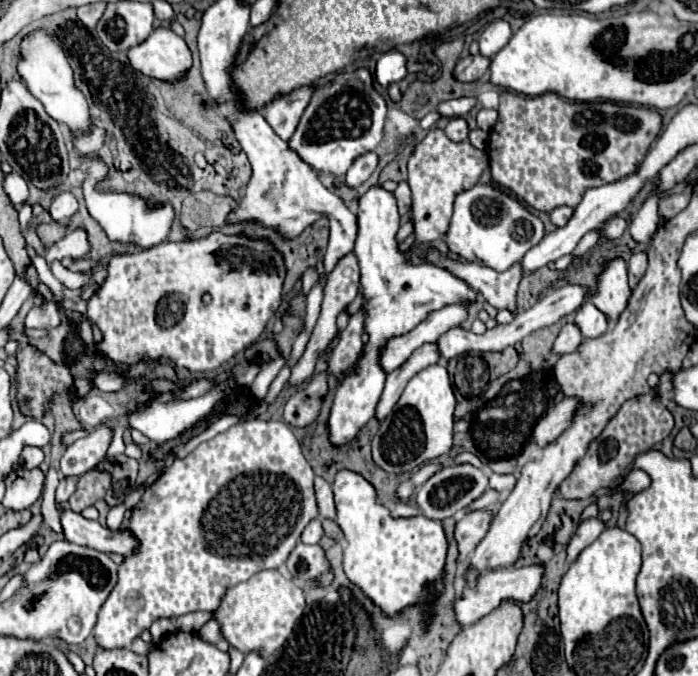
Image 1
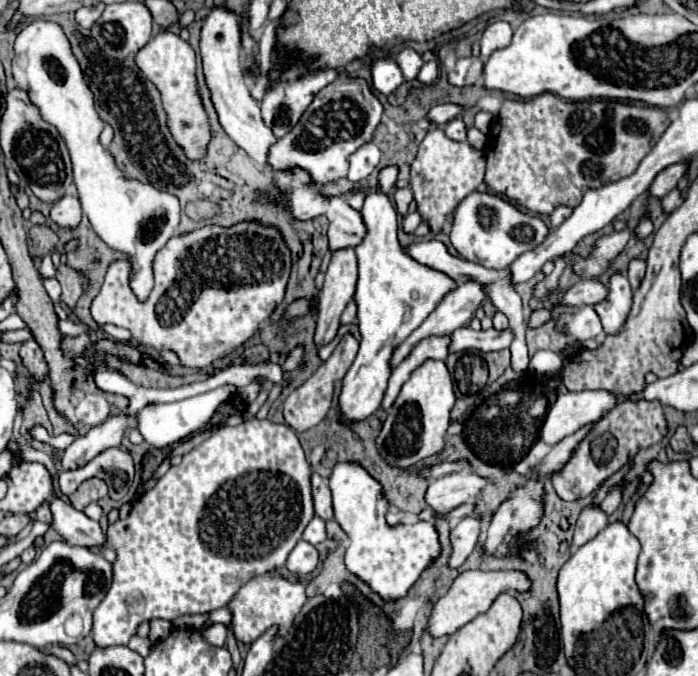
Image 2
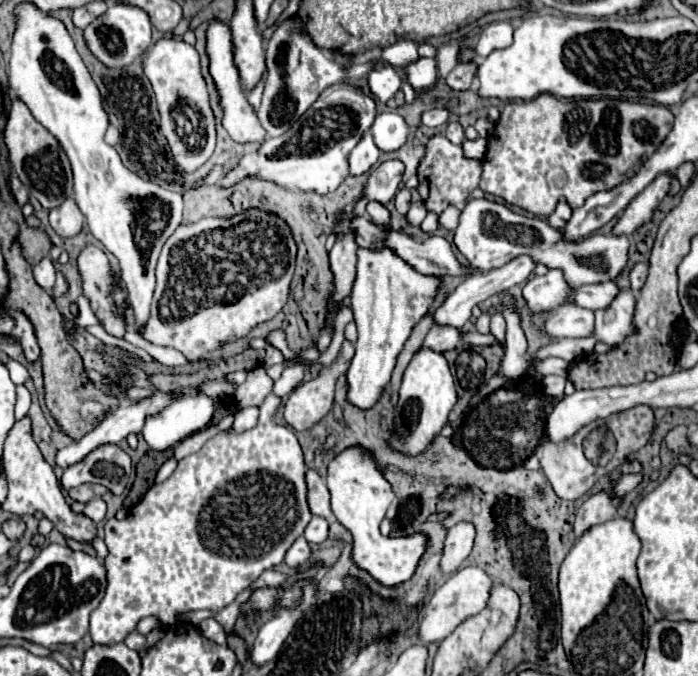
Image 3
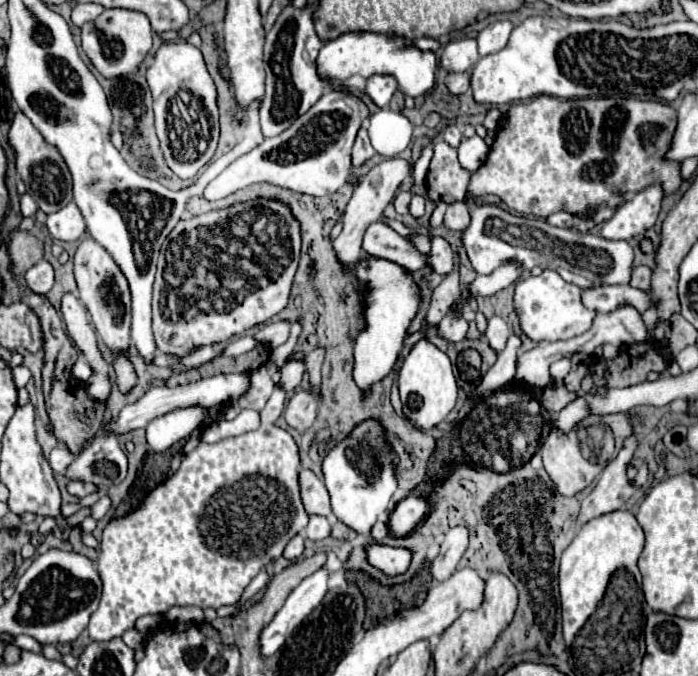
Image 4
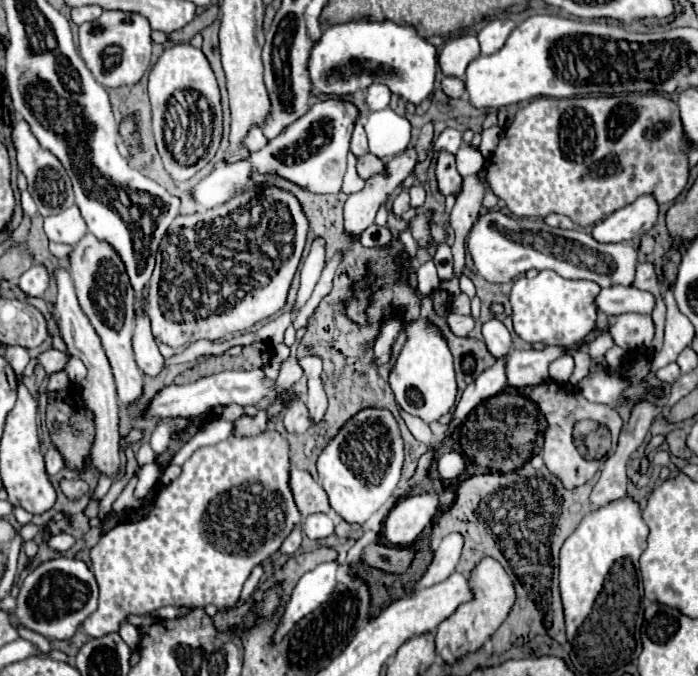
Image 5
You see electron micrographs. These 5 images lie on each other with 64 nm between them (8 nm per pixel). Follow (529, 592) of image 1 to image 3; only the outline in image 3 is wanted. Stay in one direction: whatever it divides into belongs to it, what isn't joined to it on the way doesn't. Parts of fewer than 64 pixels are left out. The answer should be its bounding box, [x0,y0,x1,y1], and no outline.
[416,568,492,642]

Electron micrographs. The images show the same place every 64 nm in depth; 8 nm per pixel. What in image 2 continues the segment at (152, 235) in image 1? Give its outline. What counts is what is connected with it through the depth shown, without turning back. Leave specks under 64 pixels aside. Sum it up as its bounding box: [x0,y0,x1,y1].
[12,18,178,302]

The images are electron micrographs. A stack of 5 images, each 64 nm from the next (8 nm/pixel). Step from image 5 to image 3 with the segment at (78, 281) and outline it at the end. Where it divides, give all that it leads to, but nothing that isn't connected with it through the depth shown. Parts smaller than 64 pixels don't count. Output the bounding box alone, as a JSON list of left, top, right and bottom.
[78,244,126,338]

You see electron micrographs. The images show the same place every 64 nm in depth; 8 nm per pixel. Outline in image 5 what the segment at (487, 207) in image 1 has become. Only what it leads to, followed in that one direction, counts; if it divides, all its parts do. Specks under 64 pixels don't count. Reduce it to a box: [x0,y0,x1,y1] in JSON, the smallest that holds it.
[468,210,636,288]

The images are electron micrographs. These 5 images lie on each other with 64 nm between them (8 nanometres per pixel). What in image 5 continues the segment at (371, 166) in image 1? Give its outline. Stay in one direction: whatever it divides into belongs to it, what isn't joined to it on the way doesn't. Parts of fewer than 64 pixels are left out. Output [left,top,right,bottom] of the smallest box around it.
[350,122,368,156]

